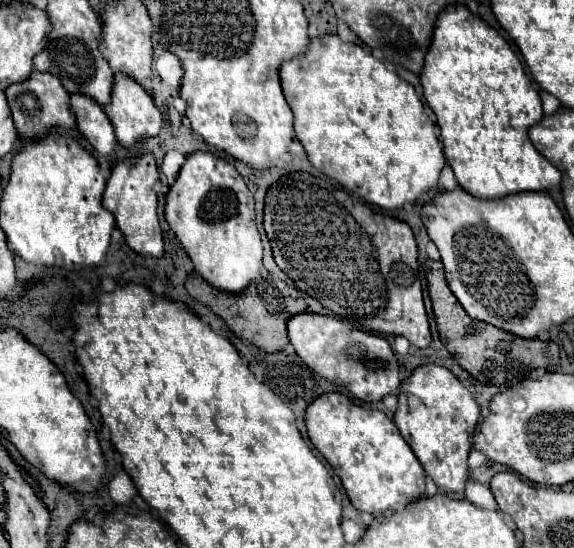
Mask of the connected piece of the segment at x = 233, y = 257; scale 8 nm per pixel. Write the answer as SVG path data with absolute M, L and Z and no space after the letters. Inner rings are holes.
M194 151L166 195L166 221L194 263L194 269L216 289L242 293L258 277L262 239L256 227L254 197L234 165L210 151Z

